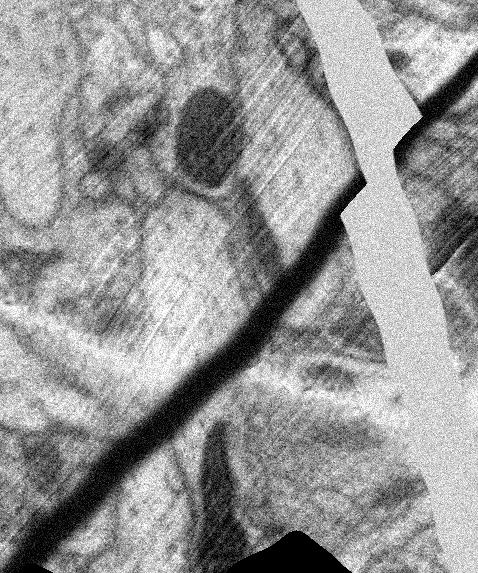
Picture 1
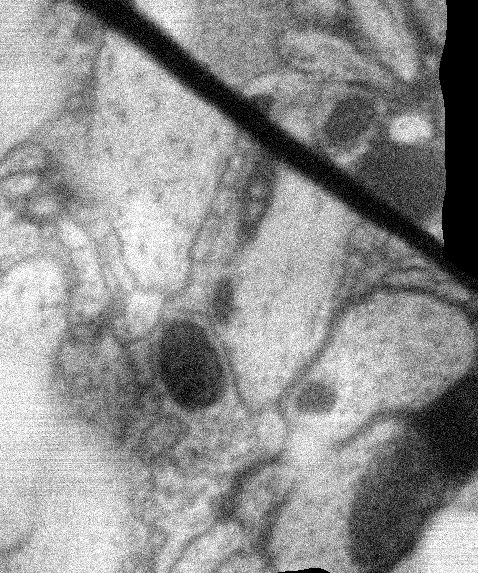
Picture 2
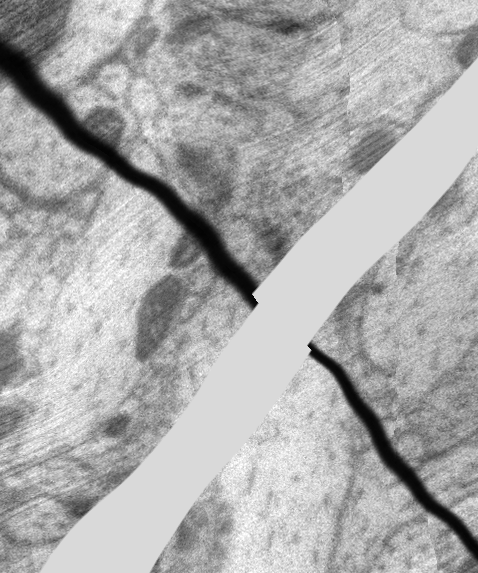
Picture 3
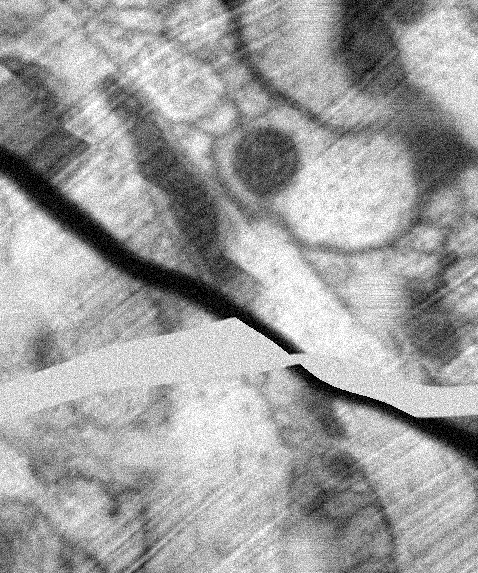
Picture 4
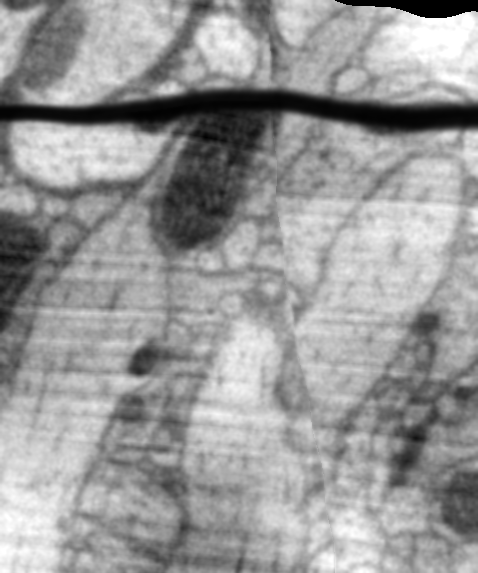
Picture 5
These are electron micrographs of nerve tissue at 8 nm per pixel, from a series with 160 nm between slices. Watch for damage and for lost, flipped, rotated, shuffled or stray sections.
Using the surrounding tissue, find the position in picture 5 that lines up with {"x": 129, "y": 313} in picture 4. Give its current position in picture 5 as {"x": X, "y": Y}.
{"x": 340, "y": 322}

